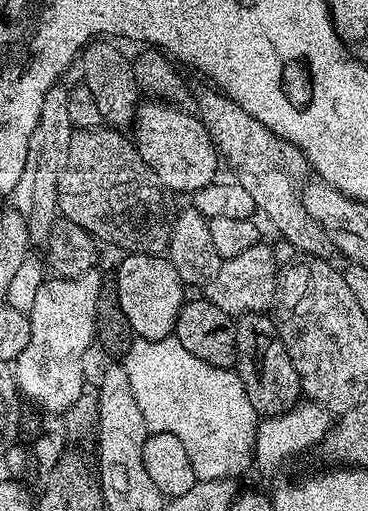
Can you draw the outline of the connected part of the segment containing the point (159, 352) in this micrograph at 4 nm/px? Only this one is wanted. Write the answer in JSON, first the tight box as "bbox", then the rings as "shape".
{"bbox":[124,336,260,482],"shape":[[[173,336],[160,340],[135,337],[124,355],[132,396],[144,412],[150,434],[171,434],[184,444],[199,482],[234,478],[238,466],[253,463],[260,415],[252,408],[237,369],[216,368],[196,360]]]}

